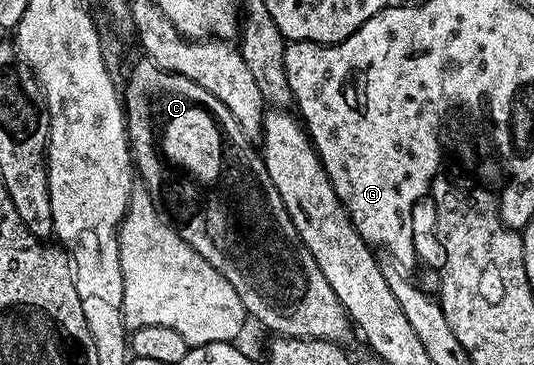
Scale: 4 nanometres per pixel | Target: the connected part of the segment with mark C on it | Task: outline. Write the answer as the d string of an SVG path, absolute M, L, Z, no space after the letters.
M140 60L134 63L125 89L123 85L125 127L140 184L149 190L179 236L235 287L235 295L243 299L246 314L266 325L270 334L345 343L351 330L349 316L335 291L331 291L331 283L319 271L319 263L315 263L311 251L295 231L295 223L291 223L291 215L287 215L287 207L283 207L271 175L267 175L265 158L241 130L235 115L211 91L199 87L199 83L163 71L151 60Z

